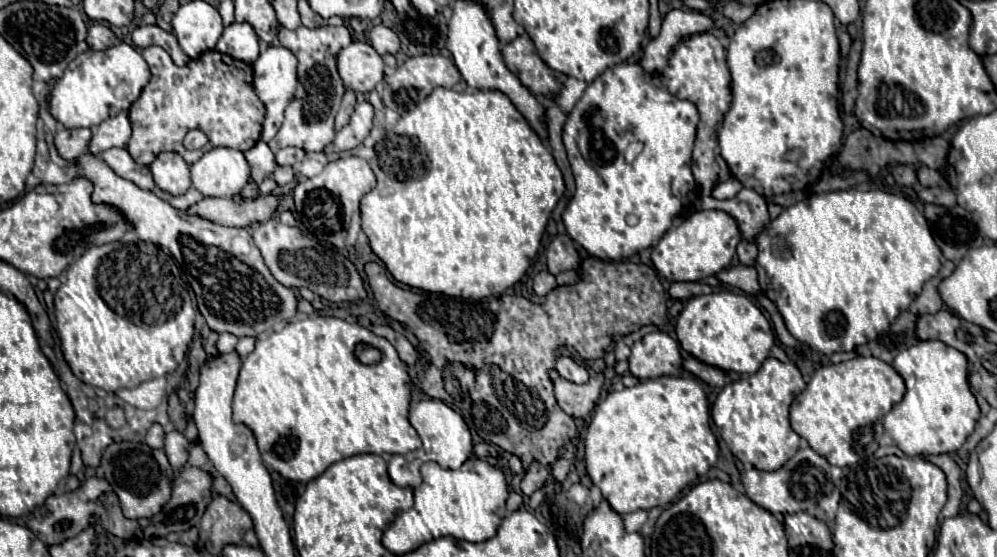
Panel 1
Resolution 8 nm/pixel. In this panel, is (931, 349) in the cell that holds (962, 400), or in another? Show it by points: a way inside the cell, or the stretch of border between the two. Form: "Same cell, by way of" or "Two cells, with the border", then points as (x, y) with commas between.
Same cell, by way of (939, 384)

